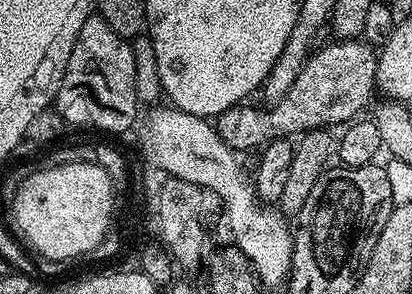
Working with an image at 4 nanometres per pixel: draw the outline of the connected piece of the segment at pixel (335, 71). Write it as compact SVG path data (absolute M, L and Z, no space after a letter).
M345 38L333 40L334 43L317 48L303 65L298 73L290 91L273 107L268 107L264 113L248 105L241 103L230 108L215 118L214 124L219 137L234 151L240 149L259 150L262 146L272 142L301 136L310 130L321 128L333 128L332 125L341 125L351 122L370 101L376 93L376 63L377 52L375 48L362 39Z

